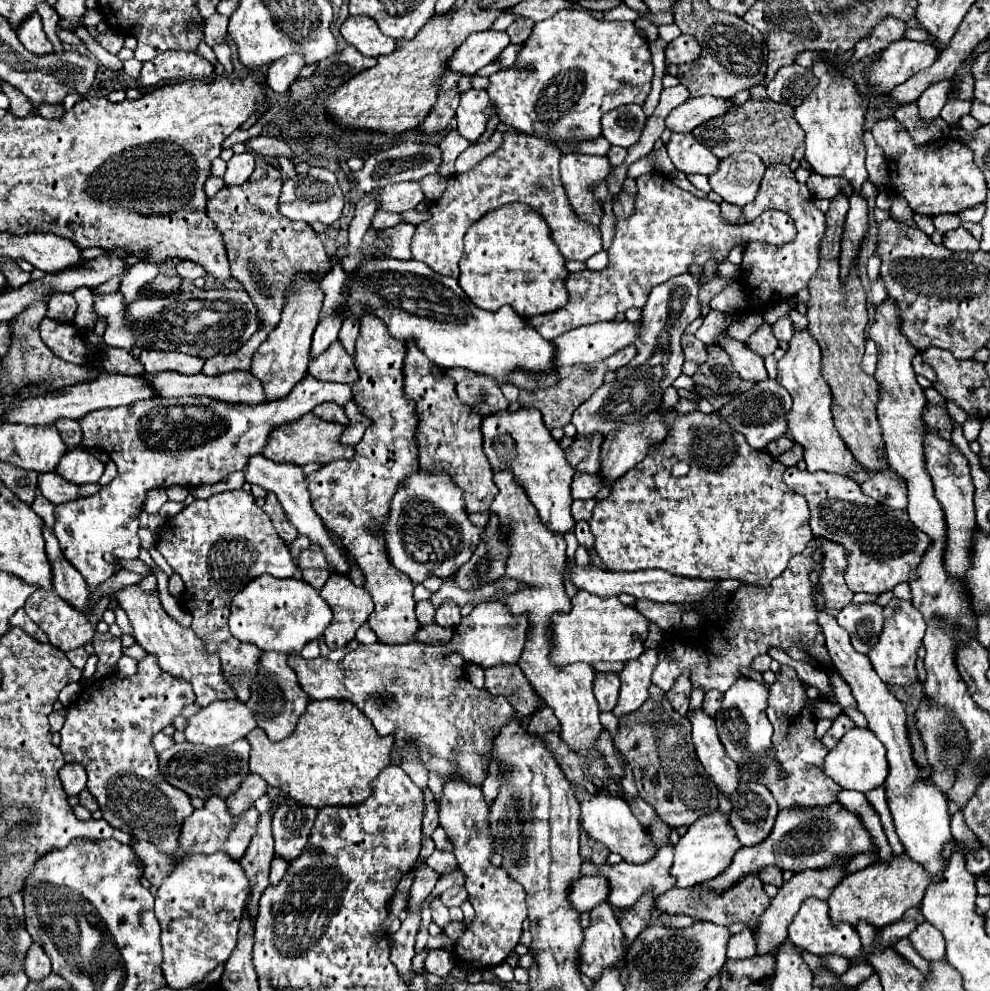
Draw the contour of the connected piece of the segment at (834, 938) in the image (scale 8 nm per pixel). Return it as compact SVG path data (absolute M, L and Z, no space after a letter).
M810 897L802 903L800 911L794 915L794 921L788 927L788 937L800 949L806 949L814 955L838 953L838 955L850 959L850 957L856 957L860 953L860 947L862 947L856 929L852 929L848 925L846 925L846 929L832 929L832 921L828 919L828 905L826 905L826 901L816 899L816 897Z

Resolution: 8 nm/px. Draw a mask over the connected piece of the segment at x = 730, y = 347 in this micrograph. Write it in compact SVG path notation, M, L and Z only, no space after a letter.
M720 333L716 337L716 341L722 343L722 349L730 355L732 365L740 373L742 379L754 381L754 383L760 383L760 381L768 379L768 373L766 373L766 367L764 367L764 359L756 357L752 351L746 351L746 347L744 347L742 341L726 339L724 333Z

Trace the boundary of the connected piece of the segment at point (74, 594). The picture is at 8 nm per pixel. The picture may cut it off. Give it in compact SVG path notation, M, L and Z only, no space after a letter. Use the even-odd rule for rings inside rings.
M44 527L44 539L46 539L46 553L54 573L54 591L74 609L78 609L80 613L86 613L90 607L92 595L88 591L84 577L64 559L64 553L58 547L58 539L46 527Z

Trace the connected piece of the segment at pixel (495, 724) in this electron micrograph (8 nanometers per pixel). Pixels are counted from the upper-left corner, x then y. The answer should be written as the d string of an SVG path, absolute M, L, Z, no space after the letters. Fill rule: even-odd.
M486 601L478 603L466 617L462 617L460 625L454 629L454 637L447 644L424 645L424 643L404 643L404 645L362 645L356 651L346 653L346 657L338 663L328 661L324 657L316 657L312 661L302 659L300 655L290 655L288 665L300 675L300 687L308 693L310 699L344 699L356 705L374 725L380 735L394 735L396 747L392 751L392 765L400 765L402 753L408 745L414 745L418 761L428 769L438 773L438 777L446 783L448 779L464 779L482 789L486 779L486 769L492 757L492 745L498 737L500 729L510 723L516 715L516 709L504 697L492 697L484 689L476 689L464 677L464 664L476 663L480 667L492 667L496 663L518 663L524 643L526 643L526 627L528 615L512 615L510 607L504 601Z

